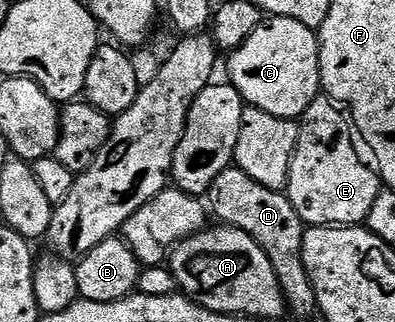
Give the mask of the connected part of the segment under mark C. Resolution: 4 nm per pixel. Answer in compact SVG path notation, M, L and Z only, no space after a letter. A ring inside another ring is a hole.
M272 16L263 19L262 25L235 52L229 53L229 83L242 95L249 107L259 108L268 114L276 114L276 118L298 120L308 110L313 100L319 99L322 79L320 78L320 54L318 53L317 31L304 22L296 22L296 18Z

